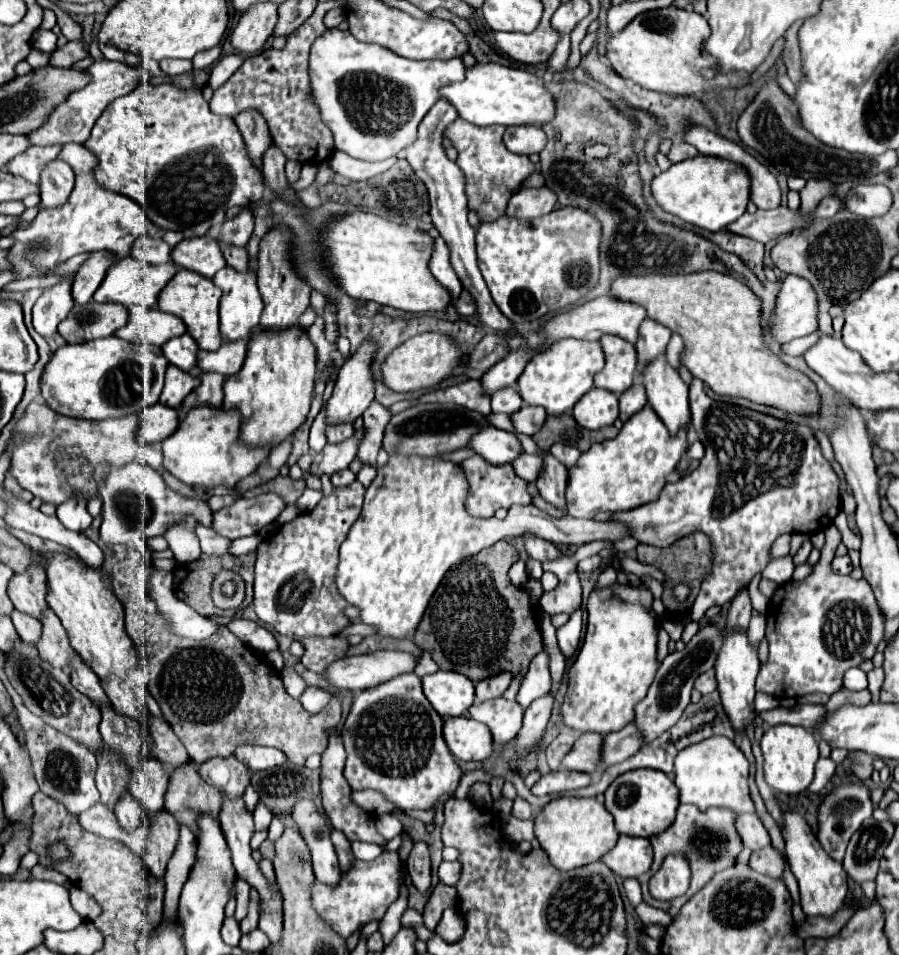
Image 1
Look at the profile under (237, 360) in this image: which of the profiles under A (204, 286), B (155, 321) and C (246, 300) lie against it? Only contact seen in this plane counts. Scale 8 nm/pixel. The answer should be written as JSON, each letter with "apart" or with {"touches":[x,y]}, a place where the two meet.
{"A":{"touches":[212,350]},"B":"apart","C":{"touches":[235,341]}}

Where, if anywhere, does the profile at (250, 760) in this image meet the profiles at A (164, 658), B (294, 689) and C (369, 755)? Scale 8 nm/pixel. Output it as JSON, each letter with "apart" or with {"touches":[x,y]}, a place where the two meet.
{"A":{"touches":[263,745]},"B":"apart","C":"apart"}

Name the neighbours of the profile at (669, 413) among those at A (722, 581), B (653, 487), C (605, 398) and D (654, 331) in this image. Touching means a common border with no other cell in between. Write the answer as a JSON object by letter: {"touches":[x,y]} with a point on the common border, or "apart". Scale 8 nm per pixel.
{"A":{"touches":[689,408]},"B":{"touches":[663,423]},"C":"apart","D":{"touches":[651,361]}}

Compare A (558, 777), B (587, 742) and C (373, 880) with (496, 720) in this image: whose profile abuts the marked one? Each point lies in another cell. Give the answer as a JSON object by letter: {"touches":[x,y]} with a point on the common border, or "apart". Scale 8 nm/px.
{"A":"apart","B":"apart","C":"apart"}

